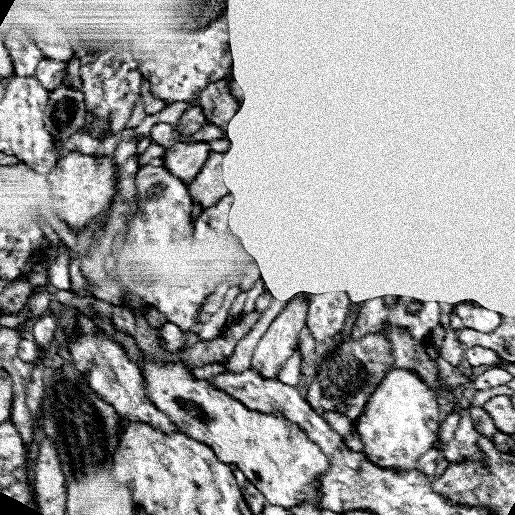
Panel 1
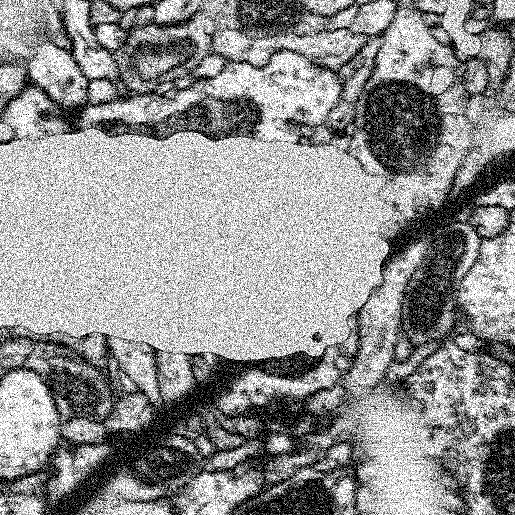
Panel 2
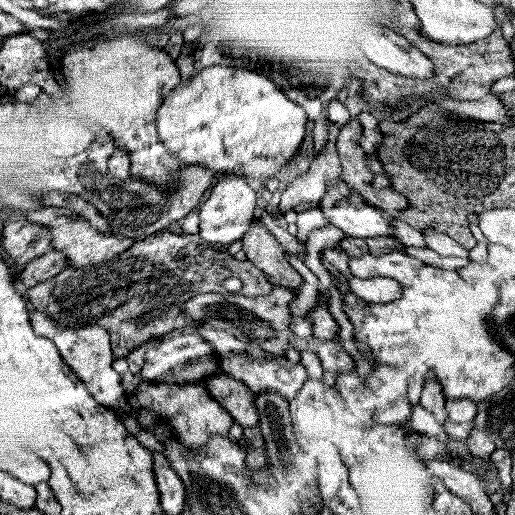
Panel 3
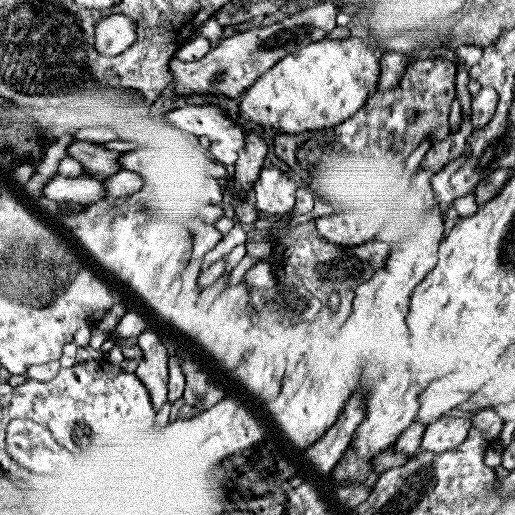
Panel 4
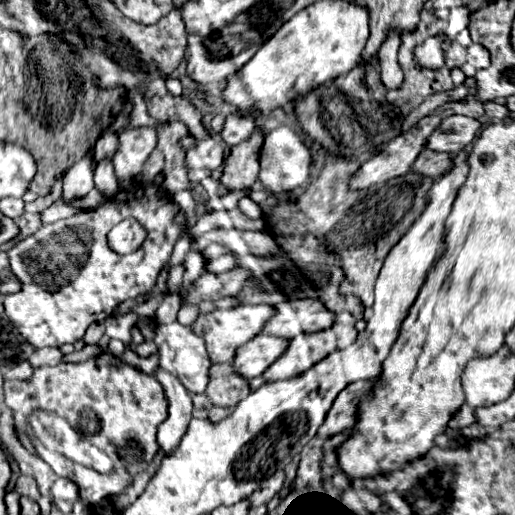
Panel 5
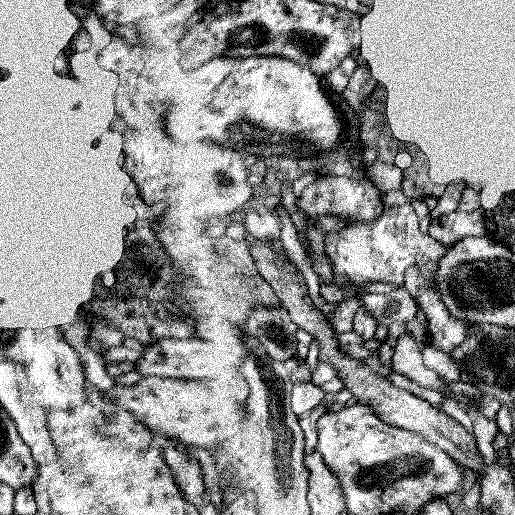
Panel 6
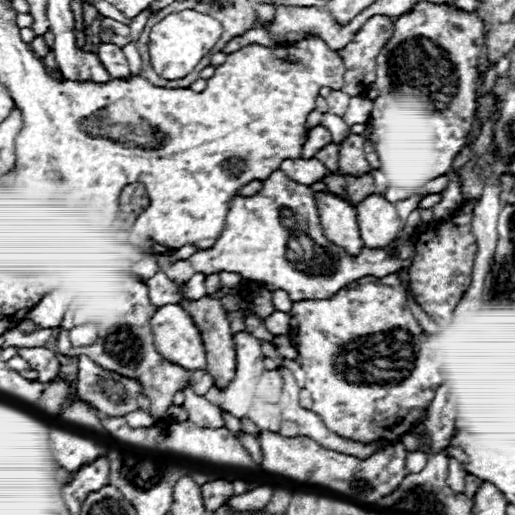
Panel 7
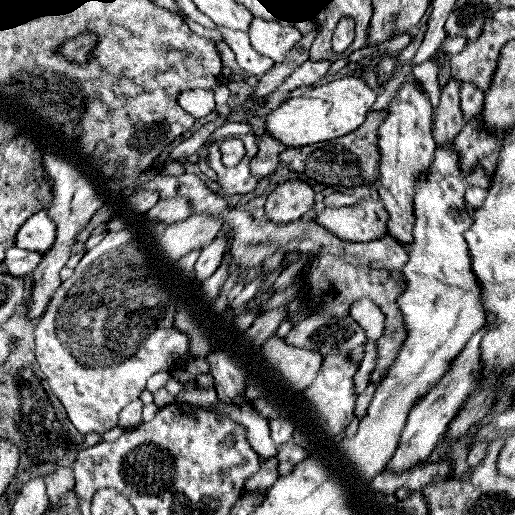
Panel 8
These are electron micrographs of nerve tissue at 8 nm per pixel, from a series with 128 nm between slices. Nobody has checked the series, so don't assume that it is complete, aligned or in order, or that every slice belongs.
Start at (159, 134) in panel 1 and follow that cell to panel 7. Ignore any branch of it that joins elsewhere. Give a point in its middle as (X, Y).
(371, 370)

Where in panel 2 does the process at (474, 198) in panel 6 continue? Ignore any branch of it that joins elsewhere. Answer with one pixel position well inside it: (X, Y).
(112, 35)

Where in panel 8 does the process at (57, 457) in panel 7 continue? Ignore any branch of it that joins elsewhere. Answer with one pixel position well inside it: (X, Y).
(332, 110)

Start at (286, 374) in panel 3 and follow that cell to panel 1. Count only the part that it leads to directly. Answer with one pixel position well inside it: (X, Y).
(219, 106)

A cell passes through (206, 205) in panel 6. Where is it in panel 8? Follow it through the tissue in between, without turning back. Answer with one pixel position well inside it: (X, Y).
(291, 200)

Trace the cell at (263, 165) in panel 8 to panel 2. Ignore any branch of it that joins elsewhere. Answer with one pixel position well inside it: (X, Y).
(11, 353)

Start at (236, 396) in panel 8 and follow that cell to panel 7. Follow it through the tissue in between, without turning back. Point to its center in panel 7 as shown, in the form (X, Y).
(307, 171)

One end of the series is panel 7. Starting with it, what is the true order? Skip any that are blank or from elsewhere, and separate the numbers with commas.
7, 2, 1, 8, 4, 5, 3, 6

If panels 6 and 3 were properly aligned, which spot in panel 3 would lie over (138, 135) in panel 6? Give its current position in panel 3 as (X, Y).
(147, 155)

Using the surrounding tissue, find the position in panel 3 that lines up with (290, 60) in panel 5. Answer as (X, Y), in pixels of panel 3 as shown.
(234, 117)

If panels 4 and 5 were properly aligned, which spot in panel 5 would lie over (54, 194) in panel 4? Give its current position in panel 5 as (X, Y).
(89, 185)

